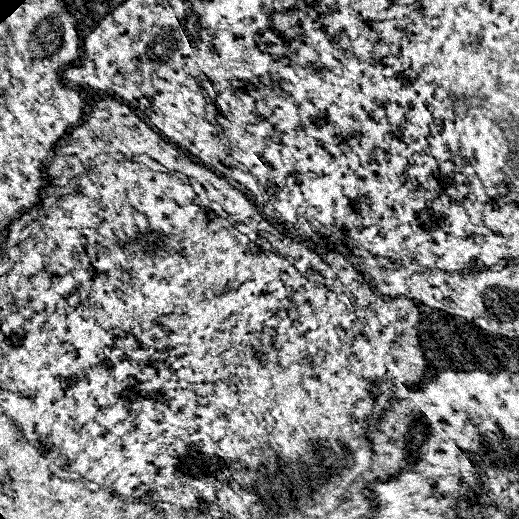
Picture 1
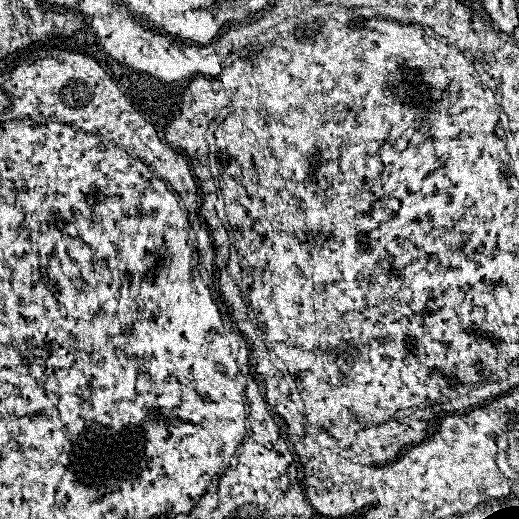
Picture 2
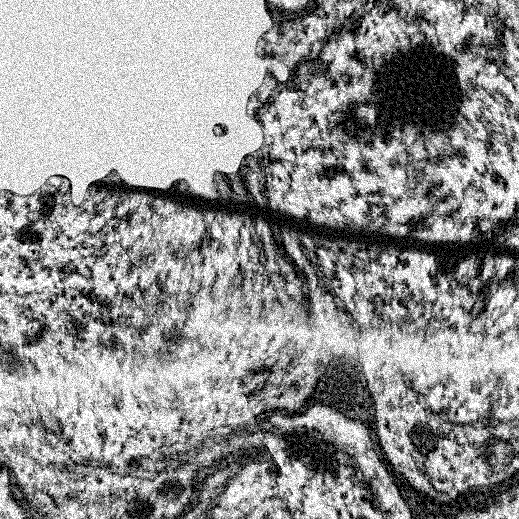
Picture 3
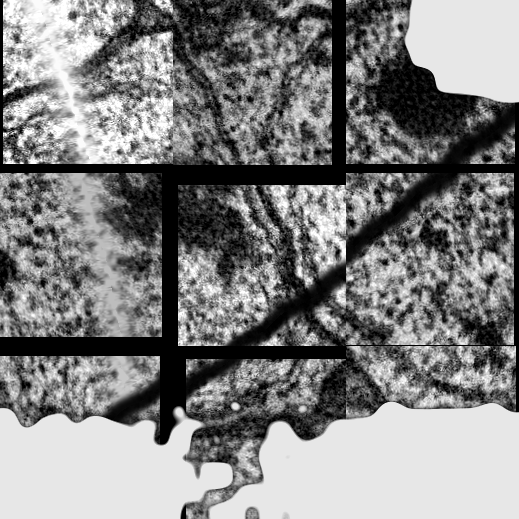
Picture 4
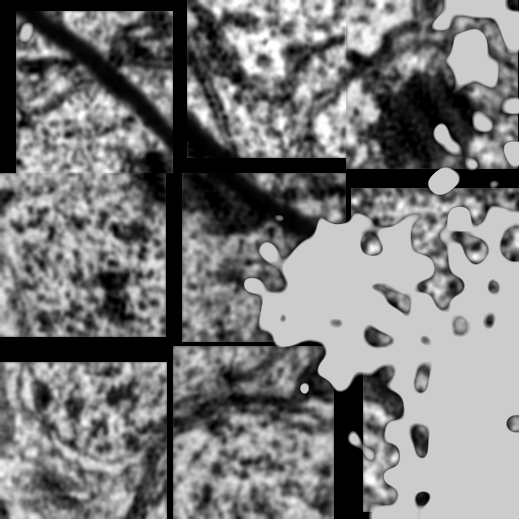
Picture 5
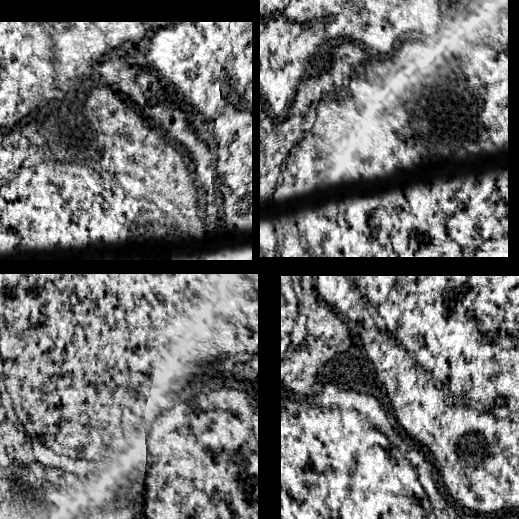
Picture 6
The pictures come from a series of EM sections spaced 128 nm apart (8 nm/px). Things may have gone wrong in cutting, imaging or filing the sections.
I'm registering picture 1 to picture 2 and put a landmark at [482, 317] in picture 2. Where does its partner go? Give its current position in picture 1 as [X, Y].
[27, 329]

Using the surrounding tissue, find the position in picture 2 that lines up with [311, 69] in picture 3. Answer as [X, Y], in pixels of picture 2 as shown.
[211, 465]

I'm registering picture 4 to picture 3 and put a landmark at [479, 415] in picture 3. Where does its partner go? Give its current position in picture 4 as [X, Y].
[498, 382]

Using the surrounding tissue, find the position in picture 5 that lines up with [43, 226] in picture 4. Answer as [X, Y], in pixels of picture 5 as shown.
[46, 182]

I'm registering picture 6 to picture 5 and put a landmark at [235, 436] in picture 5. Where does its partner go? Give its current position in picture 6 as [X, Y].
[245, 424]

